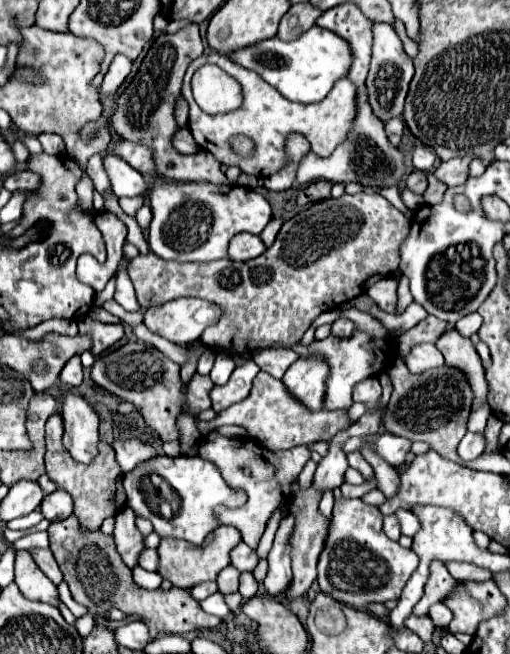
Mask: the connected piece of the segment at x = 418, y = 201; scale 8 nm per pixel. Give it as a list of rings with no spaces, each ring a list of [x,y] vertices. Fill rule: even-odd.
[[[404,189],[402,191],[402,201],[406,203],[406,207],[408,209],[418,209],[422,203],[424,203],[424,199],[422,199],[422,195],[416,195],[416,193],[412,193],[412,191],[408,191],[408,189]]]

